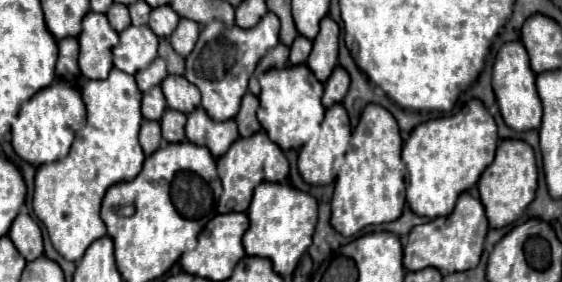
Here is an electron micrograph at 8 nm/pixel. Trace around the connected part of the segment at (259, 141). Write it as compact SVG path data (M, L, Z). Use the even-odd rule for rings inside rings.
M264 131L254 133L254 137L240 137L234 145L218 157L218 175L224 187L224 193L218 203L218 213L246 211L252 199L252 191L260 181L286 181L288 177L288 159L282 149L266 137Z

